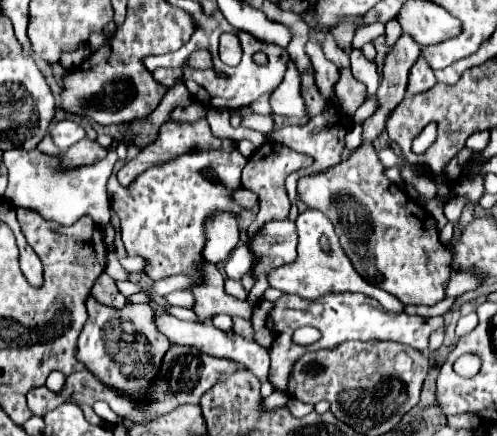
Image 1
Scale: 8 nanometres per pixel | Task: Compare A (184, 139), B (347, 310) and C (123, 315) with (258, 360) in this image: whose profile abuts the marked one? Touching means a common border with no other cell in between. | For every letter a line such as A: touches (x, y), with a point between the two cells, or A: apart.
A: apart
B: touches (267, 354)
C: touches (160, 331)

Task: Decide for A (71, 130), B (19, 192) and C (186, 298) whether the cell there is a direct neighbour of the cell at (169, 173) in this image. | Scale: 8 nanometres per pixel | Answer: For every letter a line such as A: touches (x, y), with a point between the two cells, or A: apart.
A: apart
B: touches (108, 201)
C: touches (193, 298)

